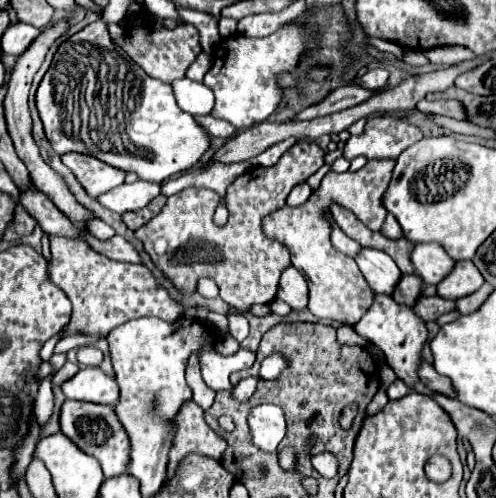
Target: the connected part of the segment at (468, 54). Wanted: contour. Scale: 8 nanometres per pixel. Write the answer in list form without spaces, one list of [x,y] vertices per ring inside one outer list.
[[[436,47],[430,51],[424,51],[424,55],[430,59],[430,63],[438,67],[452,67],[456,63],[462,63],[466,59],[470,61],[476,57],[470,49],[464,49],[464,47]]]

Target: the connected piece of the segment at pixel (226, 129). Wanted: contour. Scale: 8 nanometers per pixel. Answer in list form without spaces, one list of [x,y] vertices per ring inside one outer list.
[[[196,117],[196,121],[212,135],[222,137],[222,139],[230,139],[238,133],[238,129],[234,125],[228,125],[228,121],[220,121],[216,117]]]

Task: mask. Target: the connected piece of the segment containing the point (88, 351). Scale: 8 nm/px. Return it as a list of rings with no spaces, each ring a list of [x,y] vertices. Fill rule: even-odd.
[[[82,347],[78,349],[78,361],[84,365],[100,365],[102,353],[96,347]]]

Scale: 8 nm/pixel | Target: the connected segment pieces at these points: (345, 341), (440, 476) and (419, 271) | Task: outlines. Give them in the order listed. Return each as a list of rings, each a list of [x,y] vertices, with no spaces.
[[[340,327],[340,329],[336,330],[337,332],[337,340],[342,345],[348,346],[361,346],[366,347],[369,345],[365,339],[360,337],[352,327]]]
[[[434,455],[428,463],[426,463],[426,475],[432,481],[446,481],[452,473],[450,461],[444,455]]]
[[[418,243],[412,251],[412,263],[416,275],[420,275],[428,285],[440,283],[456,265],[440,243]]]

